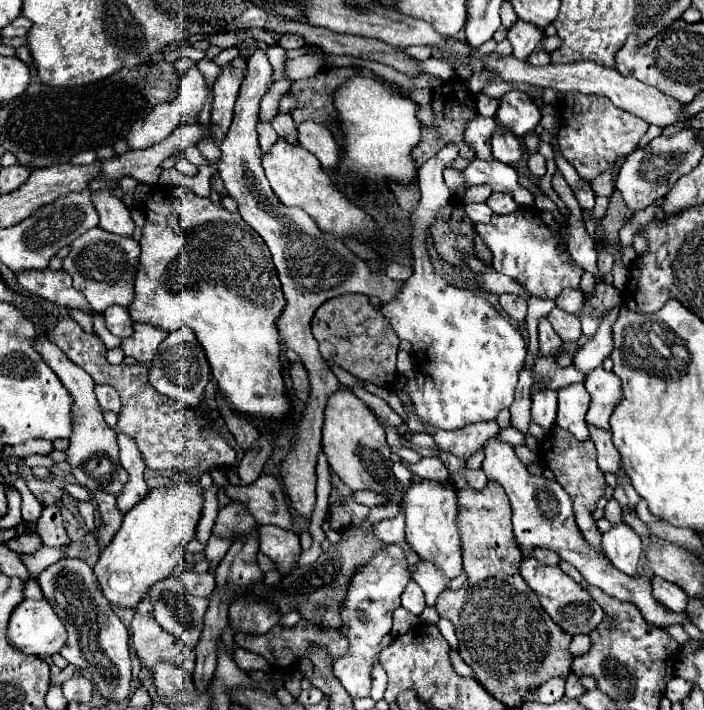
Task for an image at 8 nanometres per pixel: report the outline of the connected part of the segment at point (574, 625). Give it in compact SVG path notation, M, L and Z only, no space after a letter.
M525 557L521 561L521 575L523 579L527 581L527 585L537 593L543 609L549 613L549 617L563 629L567 631L569 635L579 635L579 633L585 633L589 635L605 617L603 609L591 599L589 591L575 583L569 575L565 575L557 565L543 565L539 563L537 559L533 557Z

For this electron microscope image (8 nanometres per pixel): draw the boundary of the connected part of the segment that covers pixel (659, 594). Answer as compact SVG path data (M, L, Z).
M653 577L653 597L673 613L685 611L685 603L687 603L685 591L681 591L681 587L677 587L665 579Z

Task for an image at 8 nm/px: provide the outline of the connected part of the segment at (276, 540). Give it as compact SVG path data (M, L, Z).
M259 525L257 531L259 531L259 551L265 553L283 575L287 575L301 555L299 537L293 531L275 525Z

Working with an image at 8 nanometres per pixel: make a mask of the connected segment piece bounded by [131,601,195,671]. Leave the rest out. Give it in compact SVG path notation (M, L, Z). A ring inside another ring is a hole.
M141 601L135 607L135 617L131 621L131 637L133 637L133 649L151 671L157 663L157 659L167 659L173 663L181 663L187 671L193 671L195 667L195 649L183 647L181 641L171 637L167 631L163 631L155 617L153 607L149 601Z

